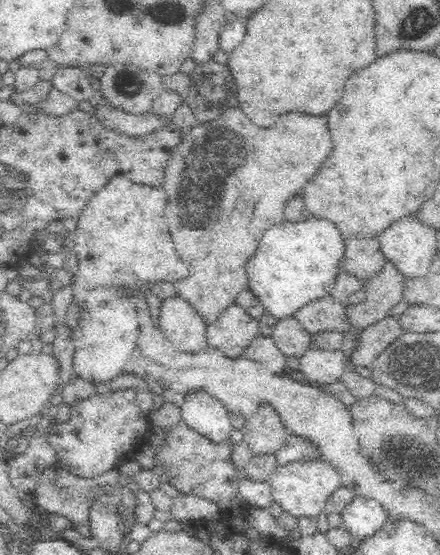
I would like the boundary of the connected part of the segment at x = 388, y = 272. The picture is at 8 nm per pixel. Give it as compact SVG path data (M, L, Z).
M390 259L377 275L366 280L367 297L356 306L347 306L352 323L364 328L386 316L404 298L406 279L400 265Z

